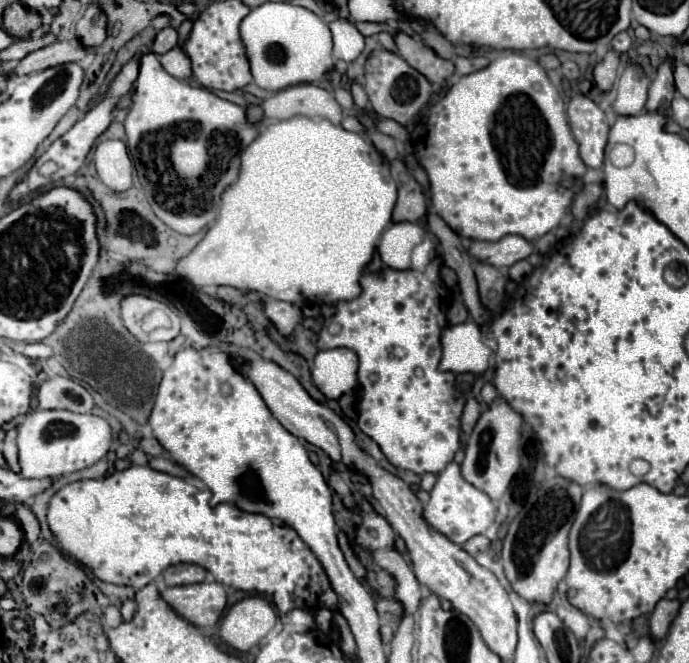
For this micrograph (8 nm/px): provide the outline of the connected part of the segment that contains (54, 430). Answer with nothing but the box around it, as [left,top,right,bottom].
[18,410,112,478]

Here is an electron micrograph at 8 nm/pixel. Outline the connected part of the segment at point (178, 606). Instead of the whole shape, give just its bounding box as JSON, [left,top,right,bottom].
[162,582,226,628]

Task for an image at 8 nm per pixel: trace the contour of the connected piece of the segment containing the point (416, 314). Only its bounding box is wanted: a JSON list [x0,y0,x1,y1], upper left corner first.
[318,240,464,474]

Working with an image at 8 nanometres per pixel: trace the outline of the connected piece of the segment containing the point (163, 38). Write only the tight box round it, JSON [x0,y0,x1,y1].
[152,26,178,54]

